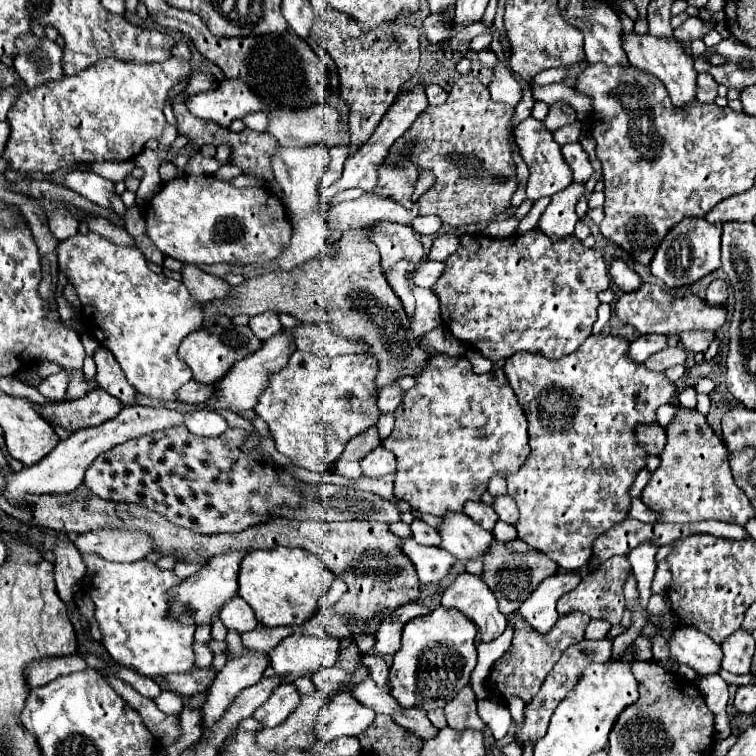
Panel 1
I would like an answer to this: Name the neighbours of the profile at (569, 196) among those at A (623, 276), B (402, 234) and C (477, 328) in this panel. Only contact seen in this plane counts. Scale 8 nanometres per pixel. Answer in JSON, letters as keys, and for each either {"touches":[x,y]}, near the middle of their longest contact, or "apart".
{"A":"apart","B":"apart","C":{"touches":[551,236]}}

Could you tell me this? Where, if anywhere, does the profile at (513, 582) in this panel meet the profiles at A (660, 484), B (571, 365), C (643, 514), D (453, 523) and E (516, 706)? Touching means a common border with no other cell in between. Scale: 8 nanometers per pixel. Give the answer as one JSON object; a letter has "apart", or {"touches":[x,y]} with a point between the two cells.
{"A":"apart","B":{"touches":[539,551]},"C":"apart","D":{"touches":[489,550]},"E":"apart"}

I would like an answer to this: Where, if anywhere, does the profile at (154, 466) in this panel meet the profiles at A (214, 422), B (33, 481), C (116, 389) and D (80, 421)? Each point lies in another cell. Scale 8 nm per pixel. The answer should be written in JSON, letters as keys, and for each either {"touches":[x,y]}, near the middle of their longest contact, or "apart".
{"A":{"touches":[203,436]},"B":{"touches":[123,443]},"C":"apart","D":"apart"}

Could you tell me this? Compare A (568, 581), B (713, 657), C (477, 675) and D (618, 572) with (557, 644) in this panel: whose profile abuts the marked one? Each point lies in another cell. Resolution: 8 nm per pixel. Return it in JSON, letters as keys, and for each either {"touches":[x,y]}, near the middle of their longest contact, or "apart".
{"A":{"touches":[533,629]},"B":"apart","C":{"touches":[490,671]},"D":{"touches":[576,612]}}

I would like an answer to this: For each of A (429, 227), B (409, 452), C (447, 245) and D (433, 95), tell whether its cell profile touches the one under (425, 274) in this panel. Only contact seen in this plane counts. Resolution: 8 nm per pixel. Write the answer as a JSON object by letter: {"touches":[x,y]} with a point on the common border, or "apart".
{"A":"apart","B":"apart","C":{"touches":[434,260]},"D":"apart"}

